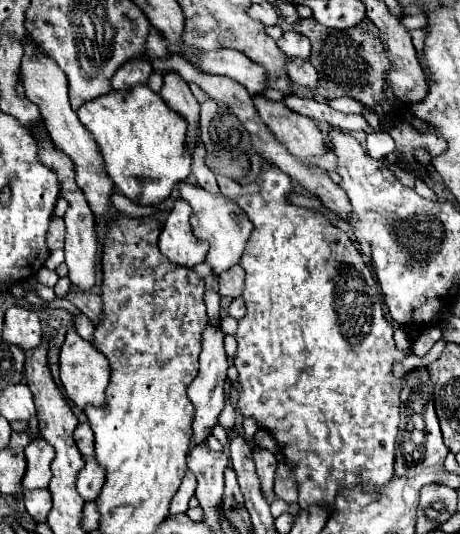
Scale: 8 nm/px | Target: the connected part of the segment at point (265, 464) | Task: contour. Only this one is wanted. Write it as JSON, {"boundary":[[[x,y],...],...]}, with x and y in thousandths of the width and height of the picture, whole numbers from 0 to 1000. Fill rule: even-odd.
{"boundary":[[[557,841],[552,845],[552,863],[557,863],[557,886],[565,893],[565,904],[570,904],[570,923],[578,931],[578,938],[591,946],[596,938],[604,938],[596,916],[591,916],[591,904],[596,904],[596,882],[600,882],[600,860],[587,845],[570,845],[570,841]]]}

